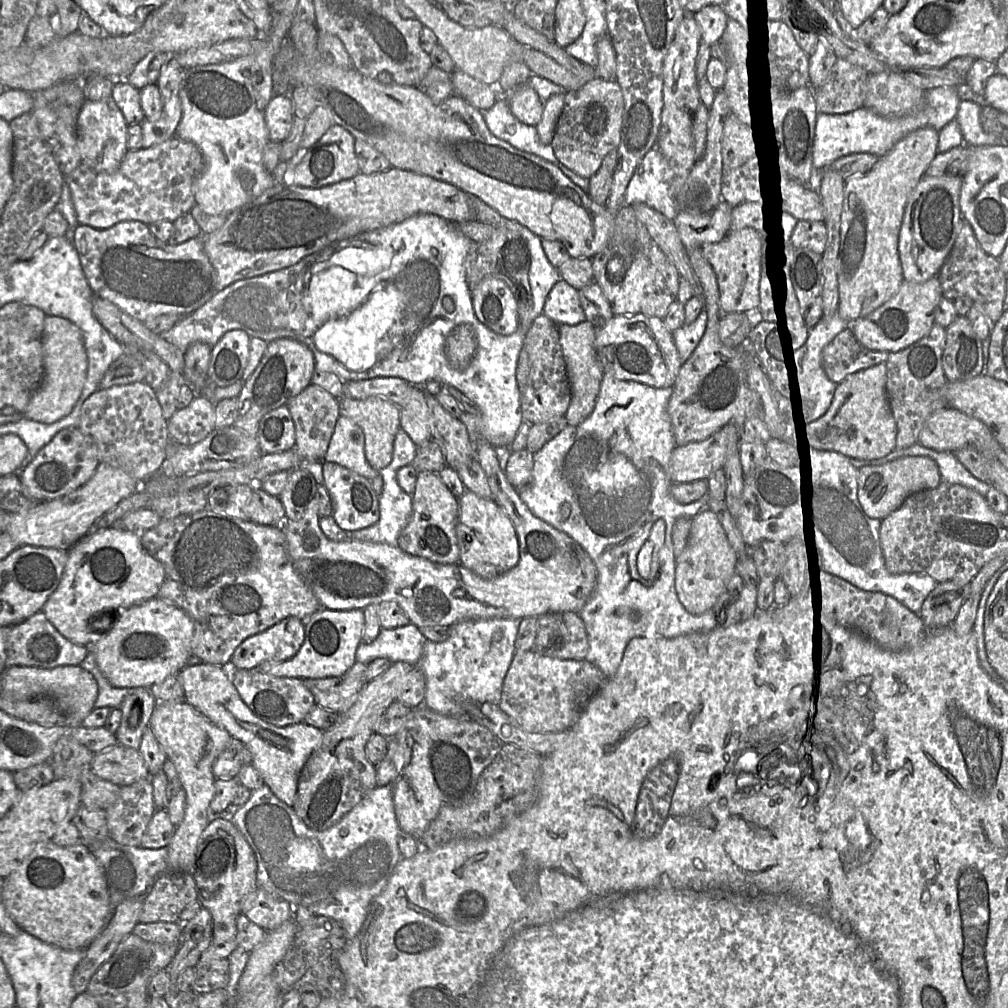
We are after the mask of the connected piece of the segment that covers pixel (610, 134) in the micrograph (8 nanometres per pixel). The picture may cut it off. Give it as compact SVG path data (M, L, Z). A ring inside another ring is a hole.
M597 77L578 89L566 90L563 93L564 105L550 145L560 163L579 176L590 178L599 169L604 156L617 146L624 108L622 91L616 81Z

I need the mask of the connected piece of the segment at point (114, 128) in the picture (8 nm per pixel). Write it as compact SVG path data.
M112 97L100 101L86 99L77 121L77 145L81 164L99 172L115 172L129 151L128 128L129 124Z

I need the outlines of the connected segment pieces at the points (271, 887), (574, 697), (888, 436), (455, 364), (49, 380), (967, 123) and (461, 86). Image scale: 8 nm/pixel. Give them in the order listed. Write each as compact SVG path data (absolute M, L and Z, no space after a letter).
M265 784L260 789L251 791L250 799L243 806L235 808L228 818L230 818L234 825L242 833L254 851L257 860L256 878L258 887L288 901L293 907L302 905L308 908L315 915L327 916L337 920L345 930L347 940L353 939L358 934L366 919L371 900L380 894L386 887L394 868L402 858L398 847L398 834L400 826L396 819L391 784L377 786L374 788L360 803L346 813L336 824L324 831L316 831L308 828L306 824L298 817L293 808L278 799L271 789Z
M534 650L515 652L498 705L523 731L558 733L574 726L606 679L603 672L586 659L563 660Z
M887 362L859 370L848 375L838 384L829 410L818 420L803 429L807 440L815 440L828 450L842 453L849 458L874 460L896 449L897 426L886 390Z
M469 324L456 326L447 336L444 352L450 366L456 370L466 369L478 347L475 330Z
M46 316L43 330L43 361L44 378L31 397L24 417L51 424L71 413L86 381L88 357L79 327L66 318Z
M961 100L956 121L959 124L964 143L968 146L1001 146L1007 145L1000 138L984 131L980 120L981 106L977 103Z
M455 70L451 74L453 94L459 95L481 111L487 110L498 99L496 88L474 77Z

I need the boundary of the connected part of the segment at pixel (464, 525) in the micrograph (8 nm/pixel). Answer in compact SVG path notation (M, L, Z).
M469 490L458 498L458 503L459 563L485 579L492 579L515 567L519 562L519 541L504 510L493 499L483 498Z

